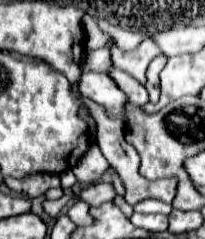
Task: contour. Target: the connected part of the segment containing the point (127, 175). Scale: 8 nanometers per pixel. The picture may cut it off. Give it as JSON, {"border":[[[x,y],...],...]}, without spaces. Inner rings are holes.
{"border":[[[86,97],[82,98],[86,106],[90,108],[92,117],[96,120],[96,143],[100,146],[102,154],[106,156],[106,160],[110,162],[110,166],[118,172],[118,176],[120,176],[120,180],[122,180],[122,184],[124,184],[124,190],[126,190],[124,198],[126,198],[128,202],[132,202],[132,206],[138,204],[140,200],[144,200],[146,194],[152,196],[152,198],[158,198],[158,200],[162,200],[162,202],[166,202],[166,204],[172,204],[174,194],[176,194],[176,180],[174,180],[174,178],[168,178],[168,180],[166,180],[166,178],[162,178],[162,180],[146,180],[146,178],[142,178],[140,172],[138,172],[138,166],[140,166],[138,152],[136,152],[132,146],[128,146],[128,142],[126,142],[126,138],[124,138],[124,126],[122,126],[122,122],[110,118],[108,112],[106,112],[100,104],[96,104],[96,102]]]}

